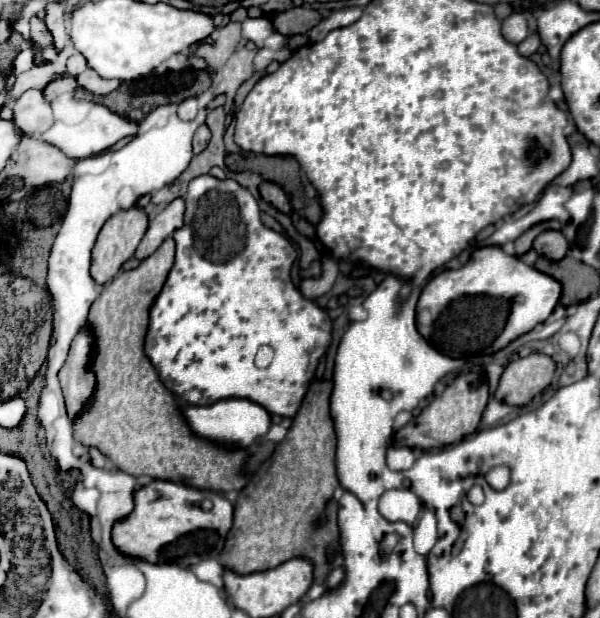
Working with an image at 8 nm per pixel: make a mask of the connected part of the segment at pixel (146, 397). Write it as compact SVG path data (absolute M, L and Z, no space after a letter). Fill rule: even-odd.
M167 238L147 260L143 260L135 270L121 272L103 288L101 296L93 302L91 312L87 316L87 328L93 336L93 350L89 358L89 368L93 370L97 378L95 394L91 402L83 406L83 412L71 420L75 438L85 446L99 448L119 470L131 474L131 476L151 476L155 480L171 480L179 484L187 484L201 490L217 490L223 492L223 488L241 488L247 482L247 476L243 472L247 452L243 448L229 450L219 446L217 442L205 440L191 432L187 426L187 420L183 412L177 406L177 396L169 392L163 382L157 376L157 370L151 366L147 356L143 354L143 338L147 332L149 322L149 308L155 300L155 296L161 292L161 286L173 266L171 252L175 258L175 242L173 238Z

